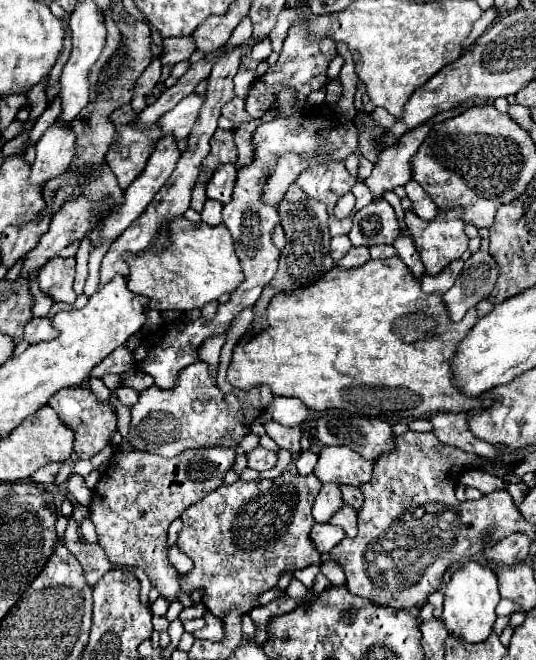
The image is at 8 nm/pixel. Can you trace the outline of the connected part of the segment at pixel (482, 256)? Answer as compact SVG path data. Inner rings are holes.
M479 250L471 254L471 258L465 260L463 272L457 276L453 288L443 294L451 320L459 322L469 308L473 308L483 298L489 298L497 276L499 268L489 252Z

